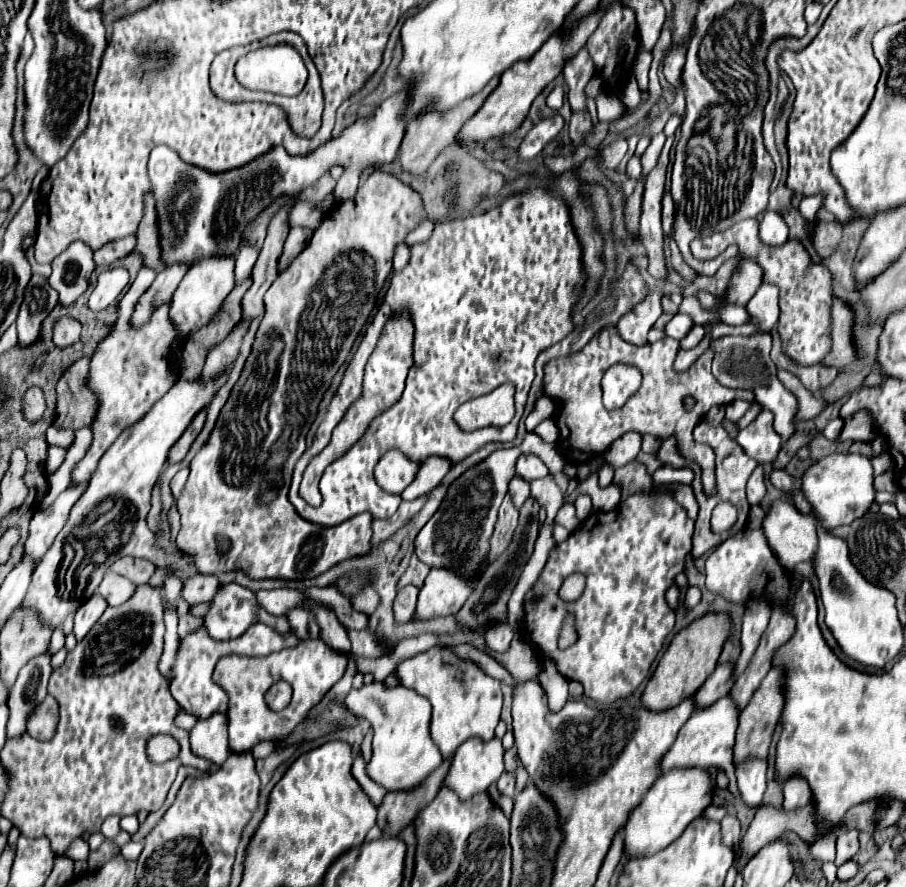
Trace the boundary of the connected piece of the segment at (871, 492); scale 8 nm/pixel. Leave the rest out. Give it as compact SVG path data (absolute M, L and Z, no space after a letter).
M832 454L804 472L802 492L818 514L822 526L826 526L828 530L852 524L856 518L868 514L876 498L872 462L862 454Z

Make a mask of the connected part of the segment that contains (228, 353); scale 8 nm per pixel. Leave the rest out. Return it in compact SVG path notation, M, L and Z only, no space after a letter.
M246 320L242 324L238 324L238 328L234 328L222 342L218 342L218 346L212 346L208 356L206 356L206 366L202 370L204 378L212 378L216 374L222 374L230 362L236 358L240 346L242 346L242 338L248 332L252 320Z

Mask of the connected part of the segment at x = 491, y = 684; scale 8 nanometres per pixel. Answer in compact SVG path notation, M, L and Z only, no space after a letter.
M430 648L396 664L394 676L402 686L426 696L432 704L432 740L444 758L452 758L456 748L476 736L482 740L494 738L494 728L500 720L502 690L500 682L482 672L472 660L460 658L448 648Z

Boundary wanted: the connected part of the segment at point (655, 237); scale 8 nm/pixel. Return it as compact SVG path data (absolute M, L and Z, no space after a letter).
M674 137L667 138L656 168L646 176L646 190L644 190L642 218L640 218L640 240L650 258L648 272L659 280L666 278L666 262L662 254L664 234L662 234L662 224L660 224L660 210L662 210L662 196L664 196L664 186L666 186L666 168L670 162L670 150L673 144Z

